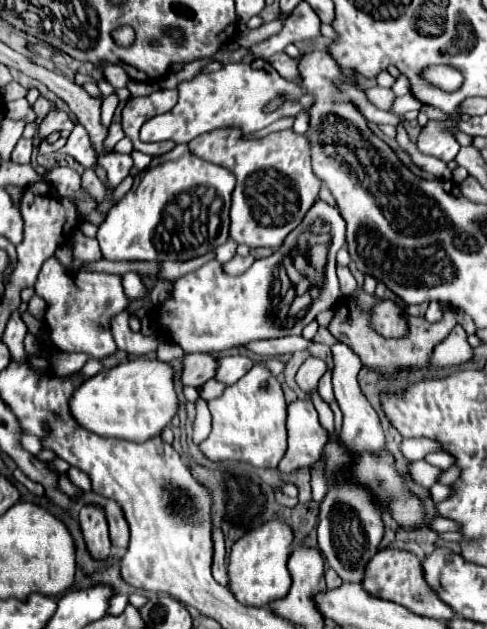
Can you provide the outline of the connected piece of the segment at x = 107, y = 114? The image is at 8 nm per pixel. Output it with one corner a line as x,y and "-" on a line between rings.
110,93
108,97
102,99
102,125
110,127
116,107
118,107
118,95
116,93

